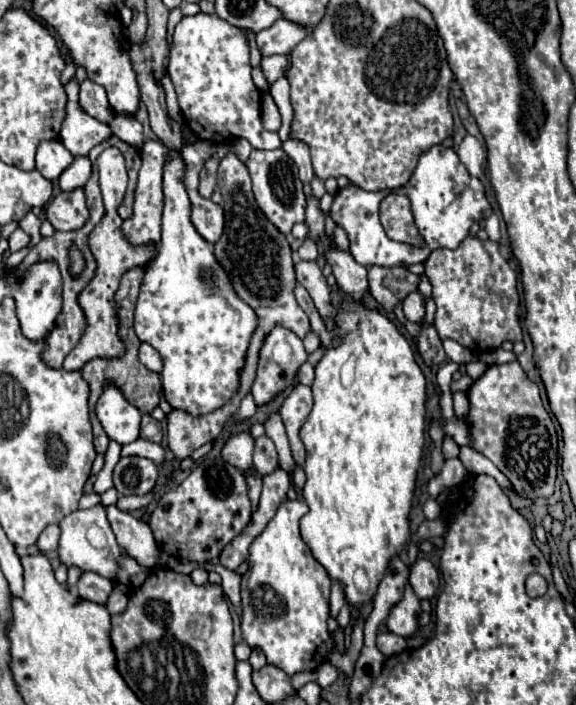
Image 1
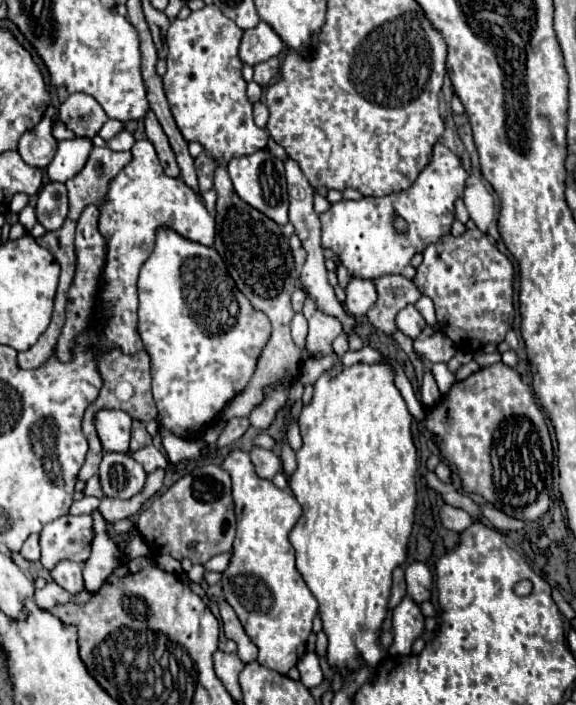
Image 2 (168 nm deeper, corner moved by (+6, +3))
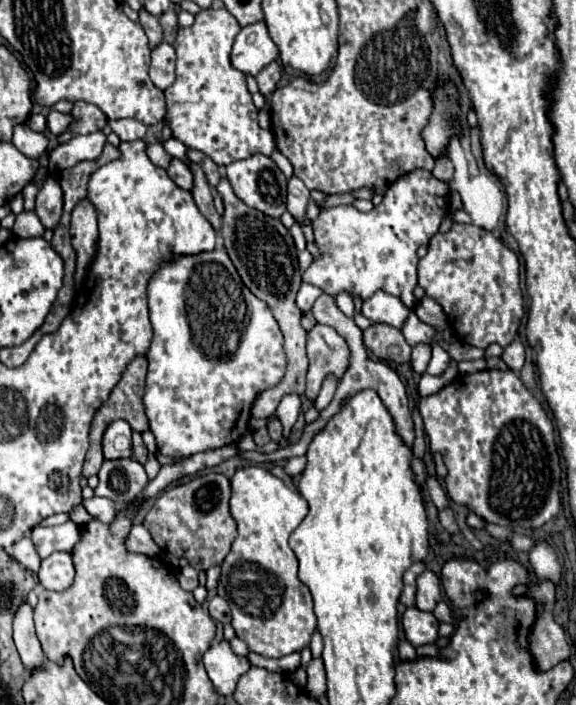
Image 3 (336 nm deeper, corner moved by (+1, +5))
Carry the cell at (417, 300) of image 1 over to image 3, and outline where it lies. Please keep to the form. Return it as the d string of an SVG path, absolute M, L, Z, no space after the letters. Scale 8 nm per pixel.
M410 311L410 317L408 317L408 321L404 323L404 327L402 327L402 335L404 335L404 339L406 339L406 343L408 343L410 347L414 347L414 345L418 345L418 343L432 343L434 333L436 333L434 327L422 323L422 321L416 317L416 313Z

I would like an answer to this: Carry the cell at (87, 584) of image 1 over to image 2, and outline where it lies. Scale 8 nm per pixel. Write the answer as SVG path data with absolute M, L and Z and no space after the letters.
M61 561L53 571L51 571L53 581L57 581L63 589L67 589L69 593L79 593L85 589L83 583L83 571L79 563L73 561Z

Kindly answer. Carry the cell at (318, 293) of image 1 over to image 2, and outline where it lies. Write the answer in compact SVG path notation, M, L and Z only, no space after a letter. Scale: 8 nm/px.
M305 291L305 307L303 315L309 321L309 335L307 335L307 351L311 357L321 357L331 351L333 339L343 331L341 321L333 319L333 315L325 315L313 299L309 299L309 291Z

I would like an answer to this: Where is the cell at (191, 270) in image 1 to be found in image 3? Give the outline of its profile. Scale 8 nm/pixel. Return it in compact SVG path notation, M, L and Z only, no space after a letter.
M226 251L172 257L162 263L148 283L148 307L154 327L152 345L146 353L148 375L144 411L158 451L168 457L190 457L208 449L238 443L248 431L254 399L278 385L286 371L282 333L270 307L254 297L242 283Z

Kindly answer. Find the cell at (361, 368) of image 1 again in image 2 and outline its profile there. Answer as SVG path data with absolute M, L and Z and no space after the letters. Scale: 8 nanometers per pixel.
M355 363L343 367L337 375L325 371L315 381L311 403L303 405L299 415L303 447L297 451L297 471L289 479L289 487L303 509L289 535L297 553L297 569L319 601L323 631L329 637L329 663L347 667L349 671L361 663L375 667L385 655L385 649L379 645L379 629L387 613L393 569L407 555L407 539L417 505L417 449L411 435L413 415L393 379L395 369L385 363Z

